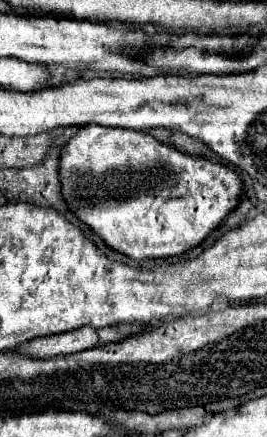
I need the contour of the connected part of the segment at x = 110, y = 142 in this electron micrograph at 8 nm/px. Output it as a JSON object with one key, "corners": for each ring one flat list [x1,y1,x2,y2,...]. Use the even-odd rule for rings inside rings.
{"corners":[[83,125,63,145,59,155,59,181,67,209,73,211,87,227,91,227,107,247,135,261,175,257,197,247,239,205,243,193,241,177,221,163,185,155,143,131,101,125],[157,167,159,177,153,177],[87,191,93,195,93,199,87,197]]}

